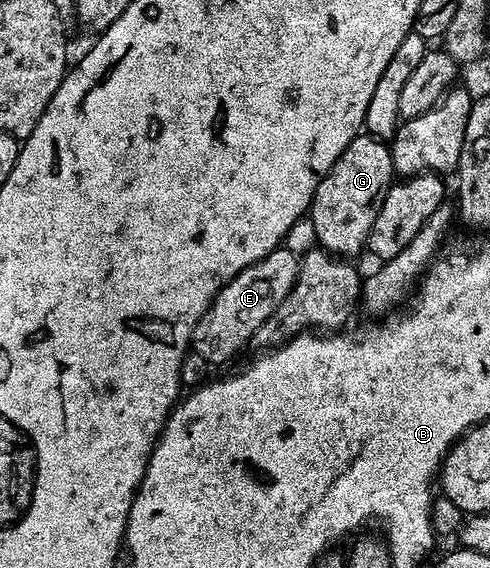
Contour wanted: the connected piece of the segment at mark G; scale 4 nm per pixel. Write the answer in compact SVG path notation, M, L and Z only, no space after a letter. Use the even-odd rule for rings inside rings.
M359 135L335 159L331 171L319 183L319 187L313 196L313 203L309 207L308 218L315 227L317 245L325 252L334 254L342 259L353 259L360 249L368 246L371 227L375 224L375 215L379 215L379 207L383 207L383 199L387 191L395 184L395 174L393 172L393 160L389 145L380 137Z

